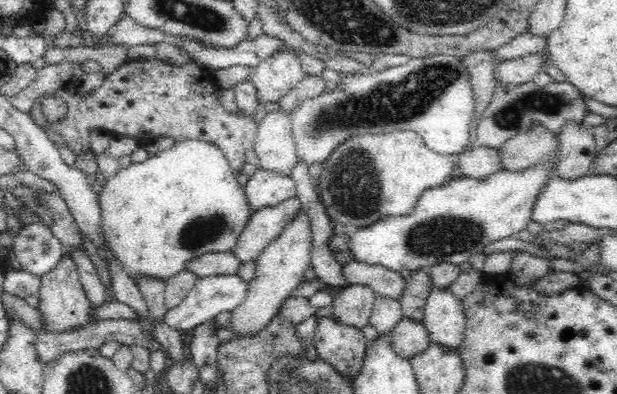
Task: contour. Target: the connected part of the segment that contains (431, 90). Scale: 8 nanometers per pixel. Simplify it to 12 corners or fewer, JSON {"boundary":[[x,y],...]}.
{"boundary":[[457,55],[348,74],[290,113],[298,158],[405,129],[468,149],[476,115]]}

